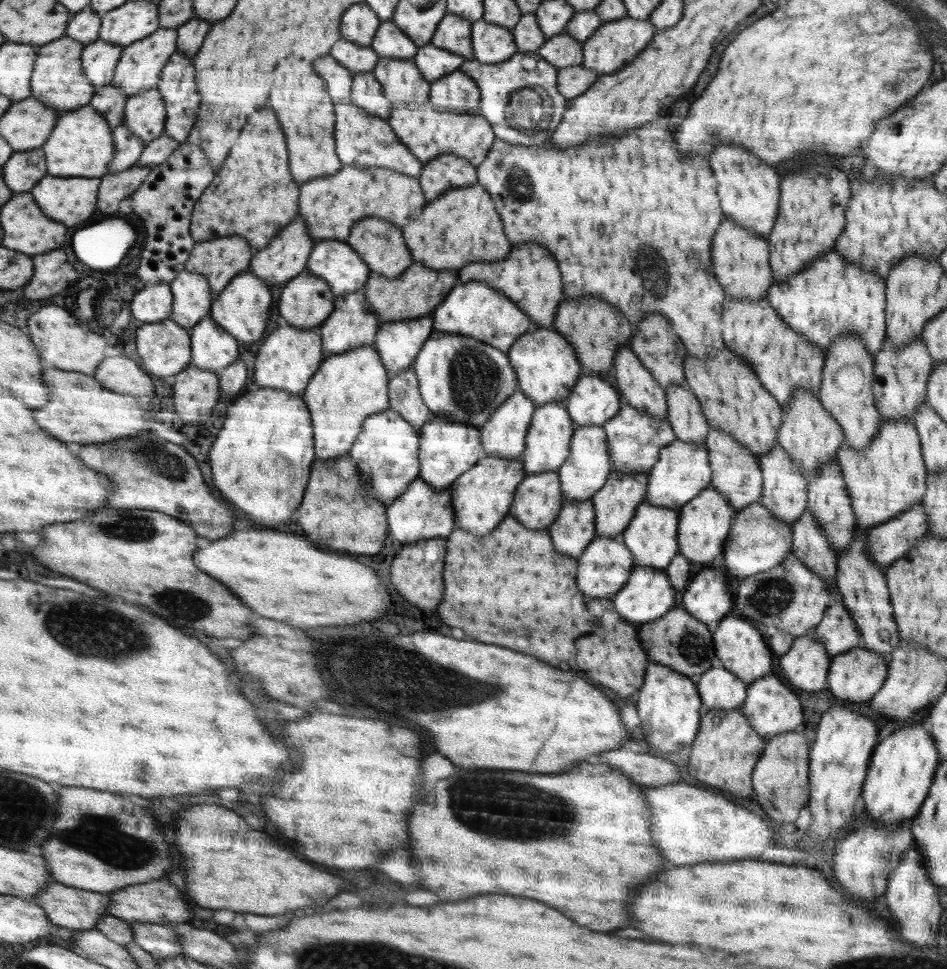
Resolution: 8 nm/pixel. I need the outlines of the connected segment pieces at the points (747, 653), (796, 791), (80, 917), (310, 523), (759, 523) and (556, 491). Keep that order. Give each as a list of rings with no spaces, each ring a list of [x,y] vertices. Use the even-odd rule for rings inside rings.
[[[728,616],[713,627],[713,641],[715,644],[715,654],[718,664],[727,668],[736,678],[742,679],[746,684],[754,683],[755,680],[763,679],[771,674],[772,650],[759,629],[752,624],[750,619],[742,616]]]
[[[804,727],[771,736],[765,741],[763,755],[756,763],[751,783],[762,810],[778,824],[794,823],[800,809],[808,802],[810,796],[809,749]]]
[[[56,881],[43,888],[32,900],[44,909],[54,925],[79,931],[94,929],[99,919],[109,914],[106,910],[110,904],[108,896]]]
[[[350,453],[334,459],[314,461],[311,468],[310,482],[304,492],[300,512],[298,512],[298,516],[300,516],[298,522],[308,532],[310,542],[314,542],[318,548],[324,548],[324,552],[326,552],[326,538],[328,538],[328,548],[338,546],[350,554],[378,554],[386,542],[387,510],[384,510],[383,501],[378,500],[374,493],[364,486],[359,467],[355,460],[352,460]]]
[[[760,500],[748,503],[740,509],[735,517],[725,548],[723,550],[725,572],[736,576],[740,581],[747,576],[765,572],[779,566],[779,564],[791,554],[793,529],[780,519],[777,519]]]
[[[557,471],[526,475],[515,491],[512,514],[532,530],[549,528],[564,507],[561,480]]]

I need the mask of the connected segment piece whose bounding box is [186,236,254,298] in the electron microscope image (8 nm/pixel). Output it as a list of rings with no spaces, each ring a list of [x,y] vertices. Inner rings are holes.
[[[242,236],[200,241],[193,248],[186,270],[207,277],[216,298],[236,275],[250,269],[251,259],[254,258]]]

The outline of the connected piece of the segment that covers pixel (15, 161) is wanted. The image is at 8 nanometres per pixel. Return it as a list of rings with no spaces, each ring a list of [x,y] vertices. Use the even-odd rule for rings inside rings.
[[[41,148],[17,151],[2,167],[4,180],[12,192],[34,190],[36,183],[48,175],[46,153]]]

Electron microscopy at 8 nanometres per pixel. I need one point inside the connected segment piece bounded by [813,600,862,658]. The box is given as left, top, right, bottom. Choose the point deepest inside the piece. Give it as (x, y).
(837, 631)

